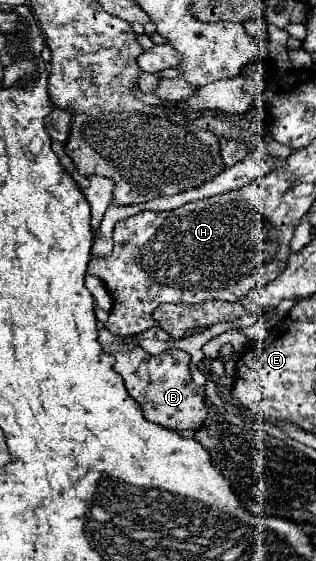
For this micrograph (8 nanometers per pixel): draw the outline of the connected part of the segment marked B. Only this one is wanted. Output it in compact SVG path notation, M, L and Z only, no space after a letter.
M127 344L103 346L103 350L115 356L115 372L123 376L131 398L151 410L151 416L145 414L147 420L171 430L199 430L203 426L207 418L205 390L197 386L191 378L189 372L191 354L177 348L169 348L153 356L147 354L141 346L127 346Z

